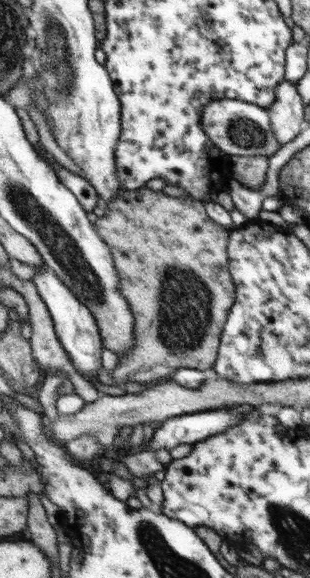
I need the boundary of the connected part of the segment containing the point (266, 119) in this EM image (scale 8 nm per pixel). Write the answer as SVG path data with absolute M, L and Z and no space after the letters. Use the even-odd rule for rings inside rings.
M227 98L215 100L205 107L202 121L207 137L215 143L215 147L229 156L263 155L273 159L282 149L282 144L275 136L268 109L258 104Z

